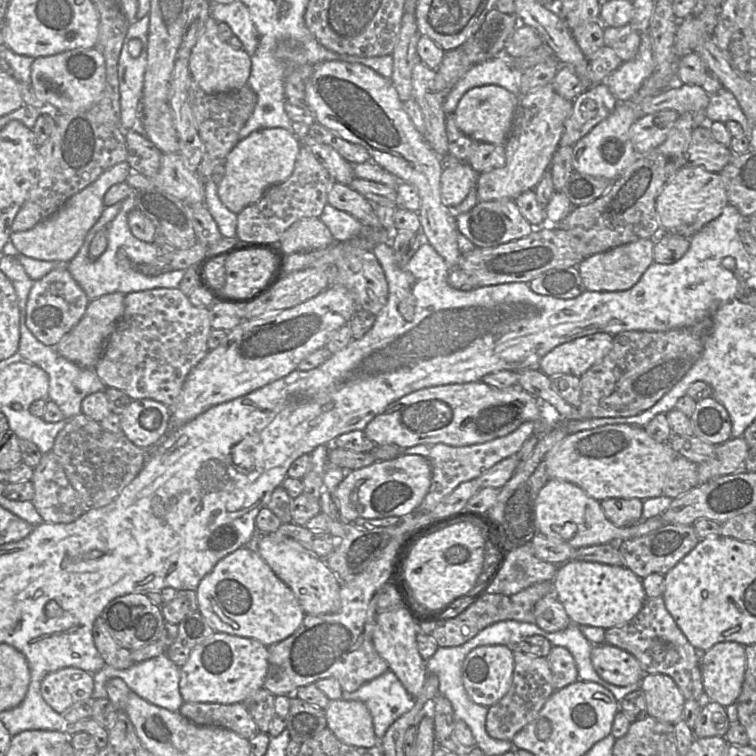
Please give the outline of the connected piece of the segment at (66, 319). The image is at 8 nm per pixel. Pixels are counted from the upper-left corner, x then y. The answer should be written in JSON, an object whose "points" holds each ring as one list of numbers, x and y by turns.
{"points":[[67,267,56,268,34,281,26,305,26,325,44,345,54,347,82,318,90,300]]}

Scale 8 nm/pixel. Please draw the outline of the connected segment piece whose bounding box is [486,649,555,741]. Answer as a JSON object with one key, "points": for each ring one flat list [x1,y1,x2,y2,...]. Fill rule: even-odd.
{"points":[[513,649,514,671,508,692,496,704,488,707,486,732,493,739,511,741,516,733,529,724,555,691,552,673,546,657,529,655]]}

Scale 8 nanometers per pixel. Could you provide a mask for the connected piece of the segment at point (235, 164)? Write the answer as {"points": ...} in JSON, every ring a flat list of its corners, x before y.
{"points":[[265,128,252,132,239,141,226,158,226,173,217,186,219,199,236,214,256,203,271,186,290,177,300,148,299,139,288,129]]}

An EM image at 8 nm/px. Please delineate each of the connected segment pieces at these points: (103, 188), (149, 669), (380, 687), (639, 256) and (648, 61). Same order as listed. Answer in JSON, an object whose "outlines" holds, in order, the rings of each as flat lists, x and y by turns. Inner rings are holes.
{"outlines":[[[120,162,104,171,94,182,70,197,60,209,26,231,11,232,10,242,19,253,38,260,70,262,81,248,89,230,99,220,105,206,103,203,107,190,114,184,123,183,131,173,126,162]],[[166,653,152,659,134,663,131,667,124,670,115,669,105,665,104,668,93,674,94,690,92,698,95,700,108,698,105,687,106,682,111,678,120,678,127,684,131,691,135,692,138,696,151,704,172,712,178,712,184,703,179,690,180,676,180,667,171,661]],[[391,670,363,684,354,692,343,691,342,699,358,700,367,706,378,744,390,725,414,704,414,698]],[[640,239,583,259,578,269,586,290,616,292,632,288,654,263,655,243,656,239]],[[648,32,640,34,641,42,636,56,622,64,602,81,618,102,631,99,646,79,654,72,655,58]]]}

